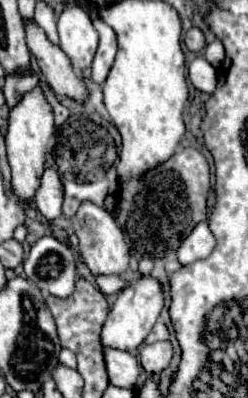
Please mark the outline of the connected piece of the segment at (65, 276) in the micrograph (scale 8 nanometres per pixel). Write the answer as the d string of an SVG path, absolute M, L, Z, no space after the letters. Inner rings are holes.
M43 236L39 238L29 254L23 260L23 268L27 274L27 280L31 280L39 290L49 292L51 296L57 298L67 298L73 288L75 288L75 280L77 280L77 270L75 270L75 258L71 248L65 242L59 242L55 236Z

